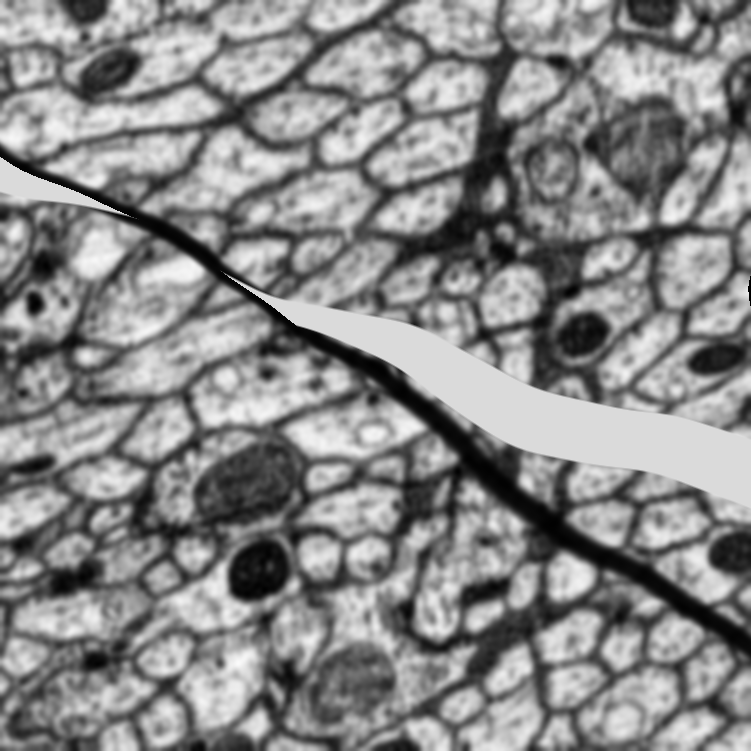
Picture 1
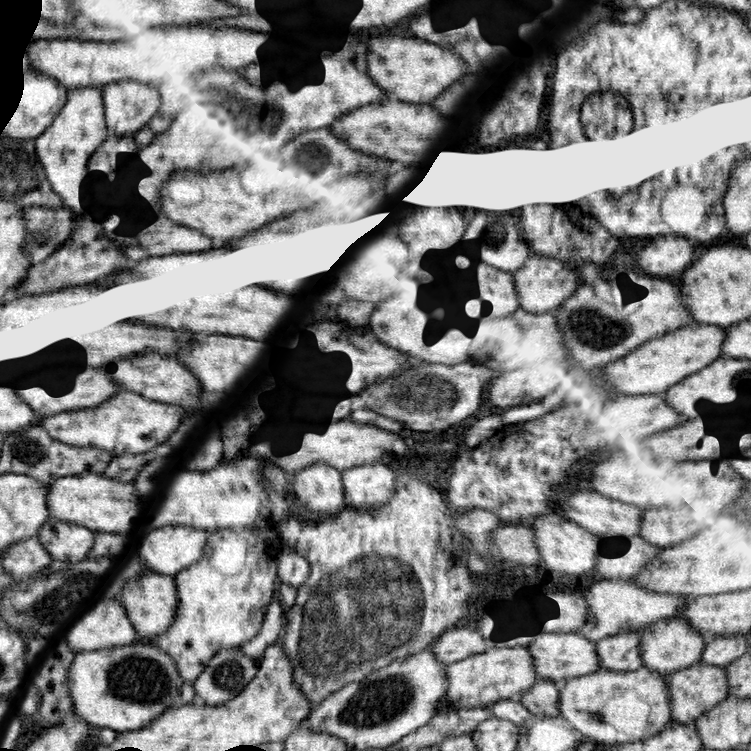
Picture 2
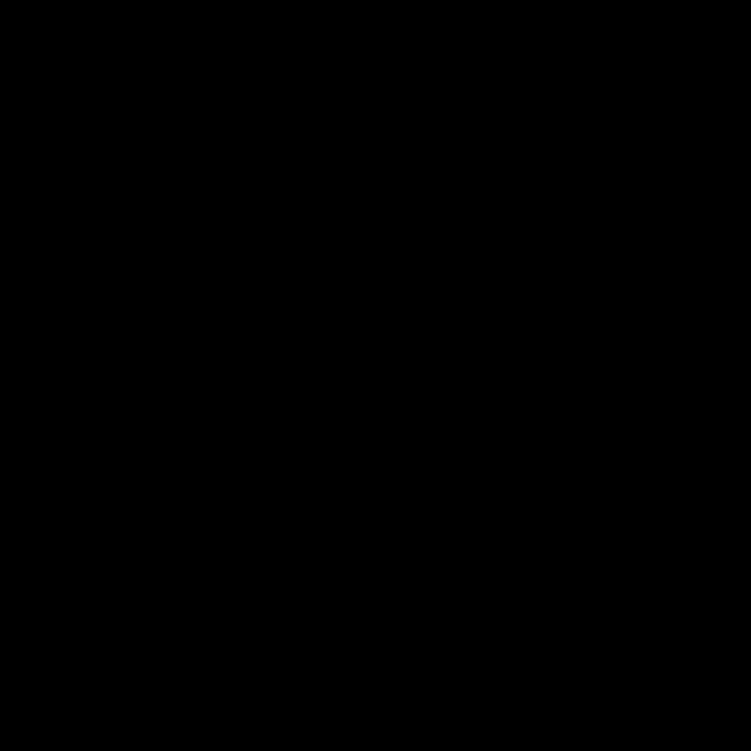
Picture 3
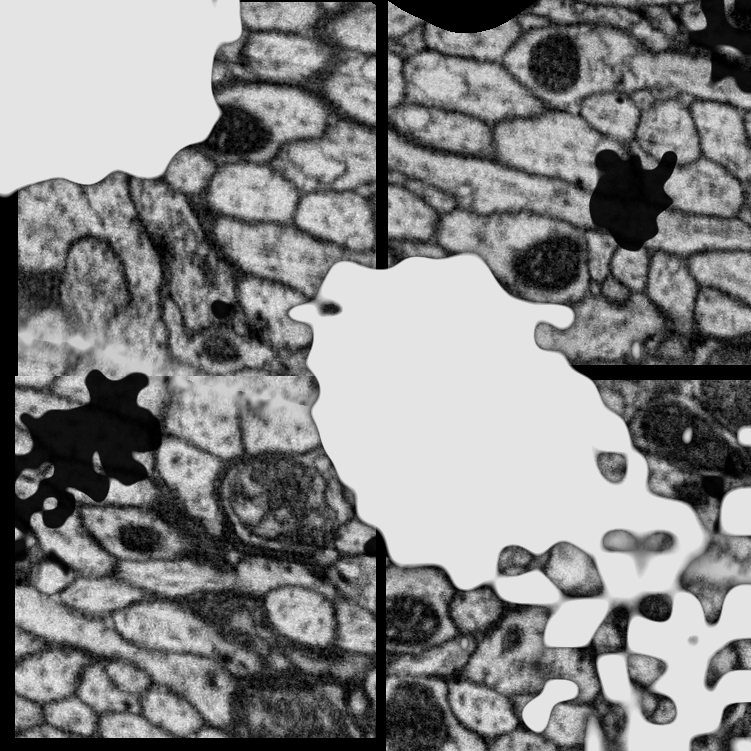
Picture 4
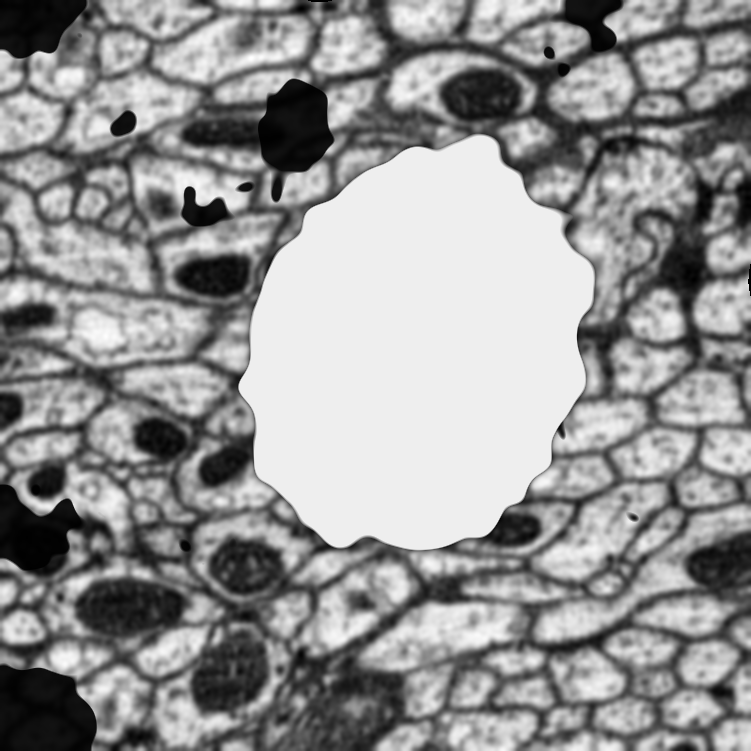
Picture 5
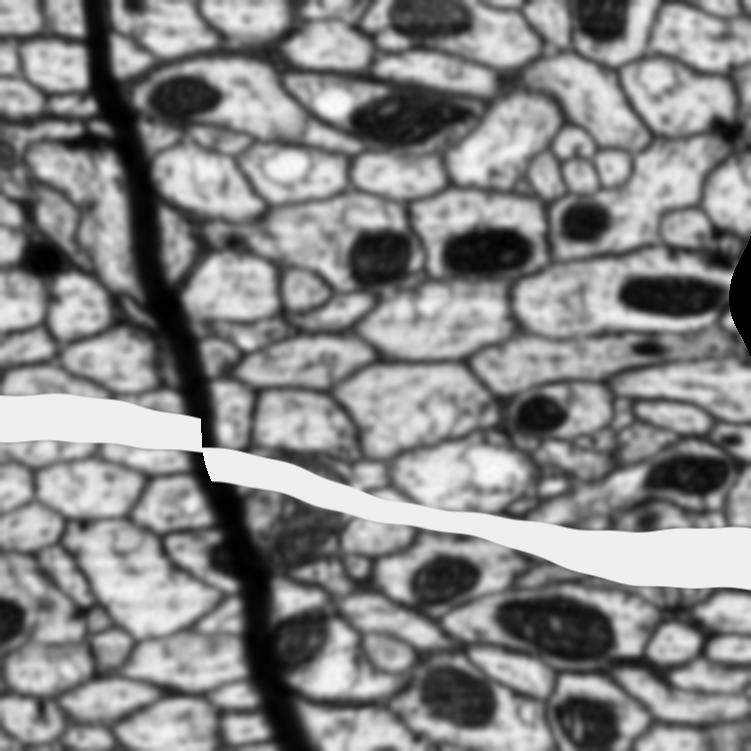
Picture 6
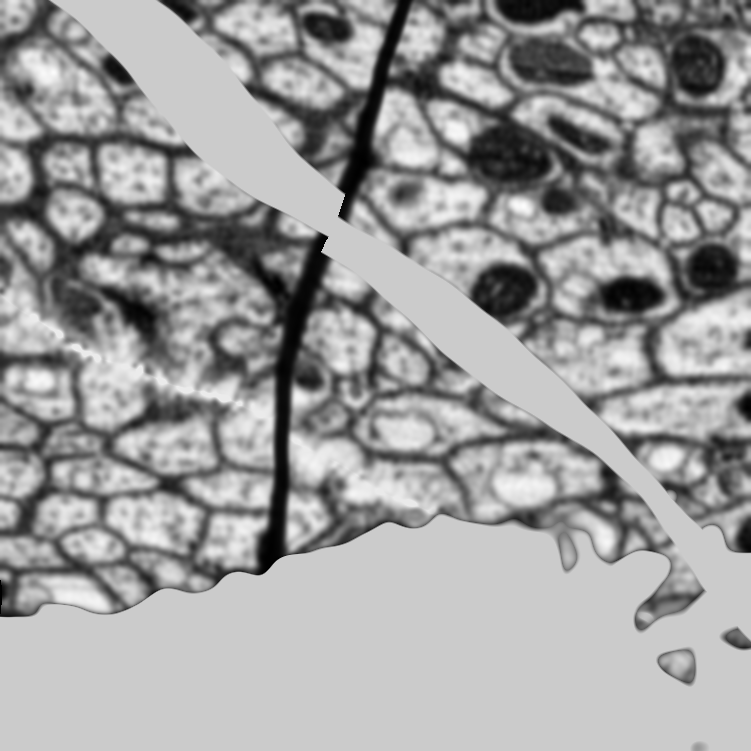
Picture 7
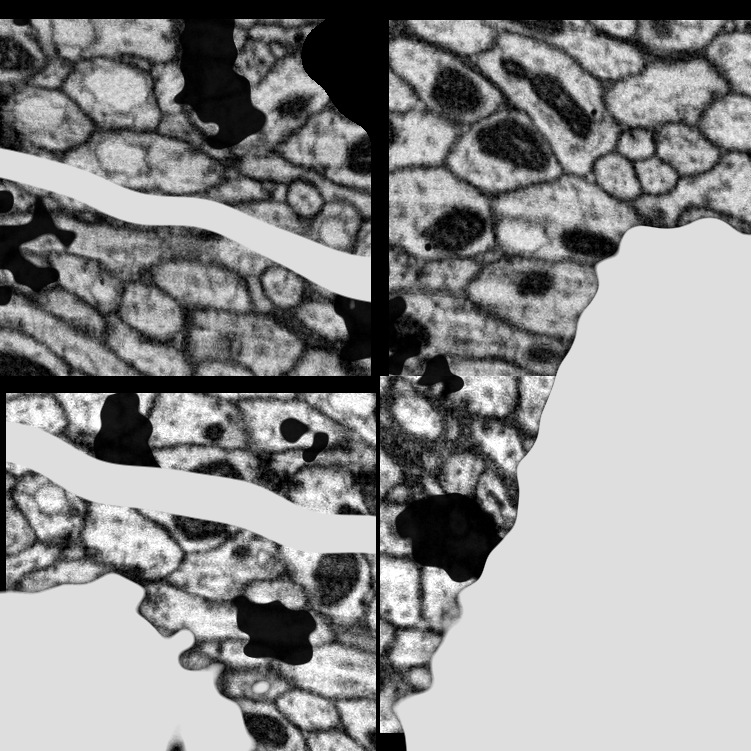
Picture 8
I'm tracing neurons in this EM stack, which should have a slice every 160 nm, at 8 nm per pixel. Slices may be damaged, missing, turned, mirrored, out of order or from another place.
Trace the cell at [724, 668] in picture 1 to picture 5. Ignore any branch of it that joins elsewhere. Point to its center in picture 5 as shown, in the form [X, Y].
[629, 716]

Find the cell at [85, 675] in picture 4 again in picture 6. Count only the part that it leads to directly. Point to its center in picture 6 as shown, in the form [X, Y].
[252, 728]

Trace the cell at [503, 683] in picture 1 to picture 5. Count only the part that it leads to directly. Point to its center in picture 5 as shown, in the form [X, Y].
[474, 686]

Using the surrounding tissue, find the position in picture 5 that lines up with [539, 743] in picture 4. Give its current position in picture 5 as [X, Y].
[115, 675]

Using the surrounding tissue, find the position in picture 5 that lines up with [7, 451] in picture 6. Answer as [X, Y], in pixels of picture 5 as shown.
[707, 408]

